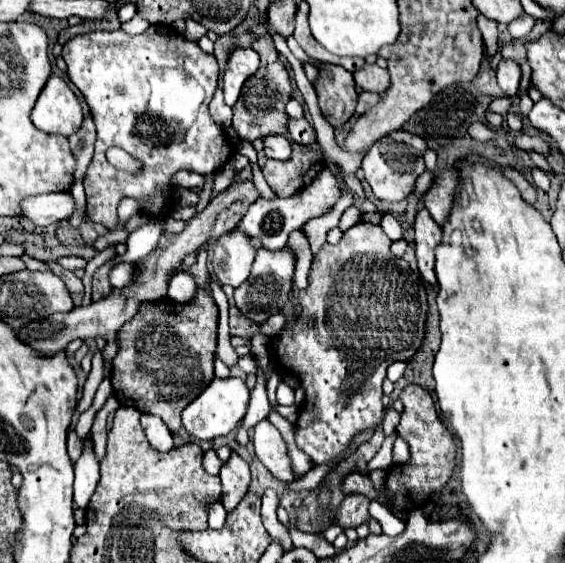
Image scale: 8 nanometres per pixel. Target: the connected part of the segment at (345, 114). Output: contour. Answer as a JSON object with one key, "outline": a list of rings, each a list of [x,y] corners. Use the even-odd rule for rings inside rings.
{"outline":[[[329,64],[329,68],[323,66],[323,70],[319,70],[315,90],[319,96],[321,112],[327,116],[331,126],[341,126],[353,116],[357,104],[357,92],[351,72],[335,64]],[[329,102],[337,106],[329,108]]]}

